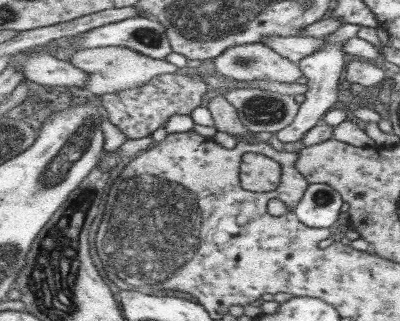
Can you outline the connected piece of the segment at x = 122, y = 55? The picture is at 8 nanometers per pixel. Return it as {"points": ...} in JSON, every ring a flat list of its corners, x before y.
{"points":[[94,47,92,49,79,49,72,57,71,62,90,74,87,95,101,95,118,93,128,89,142,87,156,80,158,76,180,73,180,67,165,59,154,59,128,47]]}

